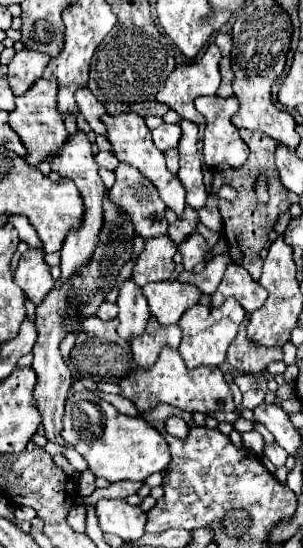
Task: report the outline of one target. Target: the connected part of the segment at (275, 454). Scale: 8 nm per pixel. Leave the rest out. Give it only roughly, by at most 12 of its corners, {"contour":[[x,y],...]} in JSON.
{"contour":[[277,443],[265,447],[265,455],[275,467],[283,467],[287,451]]}

